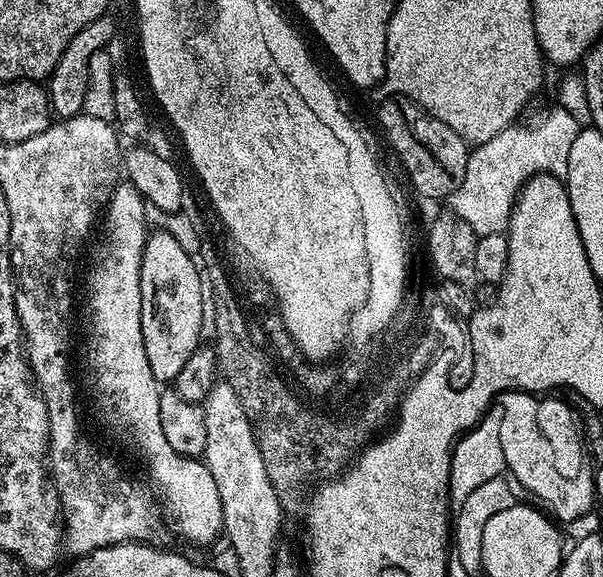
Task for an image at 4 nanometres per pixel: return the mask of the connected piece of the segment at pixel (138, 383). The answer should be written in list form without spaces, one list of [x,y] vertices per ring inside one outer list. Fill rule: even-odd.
[[[131,184],[117,185],[113,190],[111,198],[108,200],[106,213],[102,218],[102,226],[104,222],[104,251],[100,254],[100,259],[92,266],[92,271],[88,274],[88,366],[92,369],[92,406],[96,409],[96,418],[117,438],[120,442],[125,442],[128,446],[133,446],[138,453],[144,457],[144,462],[148,465],[148,474],[152,477],[152,482],[156,485],[155,493],[161,494],[164,497],[164,506],[162,502],[162,510],[165,515],[172,517],[172,522],[176,525],[176,530],[188,542],[197,542],[198,545],[204,546],[207,542],[212,542],[216,537],[221,537],[223,531],[223,512],[222,501],[218,496],[217,485],[214,484],[214,477],[205,466],[205,463],[200,460],[189,460],[183,458],[178,452],[174,452],[174,448],[170,448],[170,444],[166,444],[166,435],[162,433],[162,420],[158,420],[158,404],[160,403],[161,387],[156,381],[154,372],[150,372],[150,360],[146,360],[146,344],[142,340],[142,288],[140,287],[140,265],[142,264],[142,252],[146,241],[146,229],[144,230],[144,210],[146,211],[146,203],[140,197],[138,191]]]

